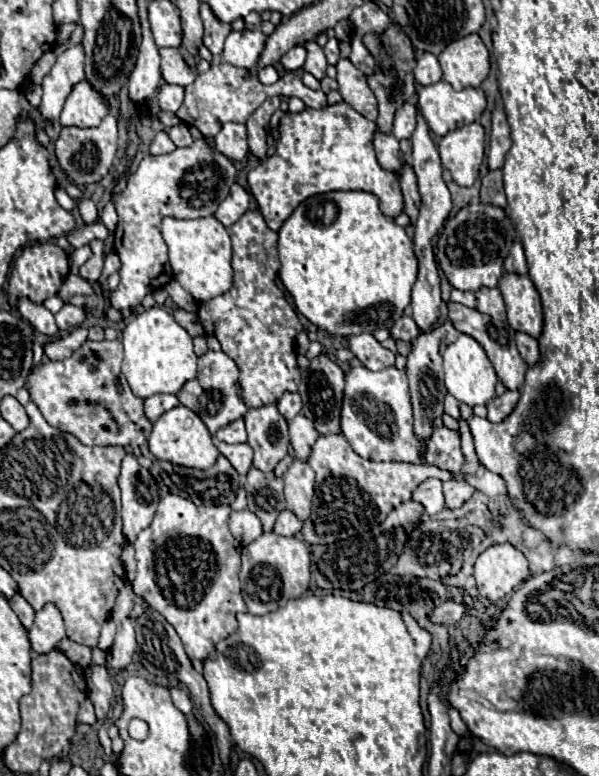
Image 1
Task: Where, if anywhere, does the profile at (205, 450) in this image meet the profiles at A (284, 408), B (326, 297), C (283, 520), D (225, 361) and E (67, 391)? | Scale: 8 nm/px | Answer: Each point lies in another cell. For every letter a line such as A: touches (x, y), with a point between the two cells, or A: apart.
A: apart
B: apart
C: apart
D: touches (199, 419)
E: touches (150, 432)

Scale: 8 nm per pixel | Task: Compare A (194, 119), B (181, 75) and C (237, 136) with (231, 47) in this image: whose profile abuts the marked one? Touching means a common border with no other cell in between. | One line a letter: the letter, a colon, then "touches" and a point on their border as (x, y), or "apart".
A: touches (233, 64)
B: apart
C: apart

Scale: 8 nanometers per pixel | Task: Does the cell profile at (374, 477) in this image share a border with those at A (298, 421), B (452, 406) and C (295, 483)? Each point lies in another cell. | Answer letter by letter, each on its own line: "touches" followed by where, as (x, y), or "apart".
A: touches (311, 447)
B: touches (460, 411)
C: touches (314, 479)

